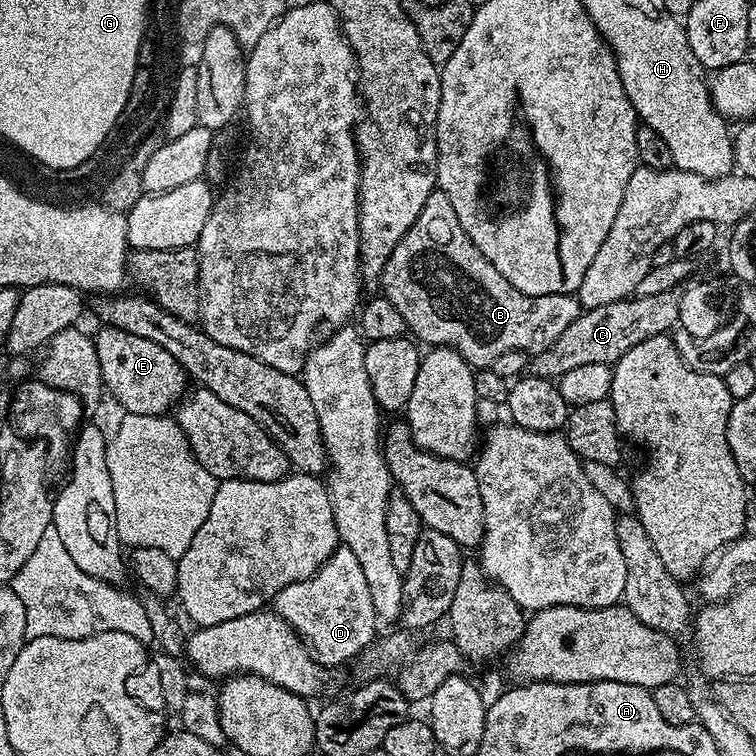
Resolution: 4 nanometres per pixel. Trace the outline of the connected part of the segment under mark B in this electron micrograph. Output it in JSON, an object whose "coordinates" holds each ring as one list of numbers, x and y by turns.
{"coordinates":[[439,190,426,198,422,214,394,246,379,287,406,318,408,332,421,345,452,348,477,369,489,367,507,352,535,354,546,350,582,311,575,295,531,296,510,286,470,242,450,198]]}

